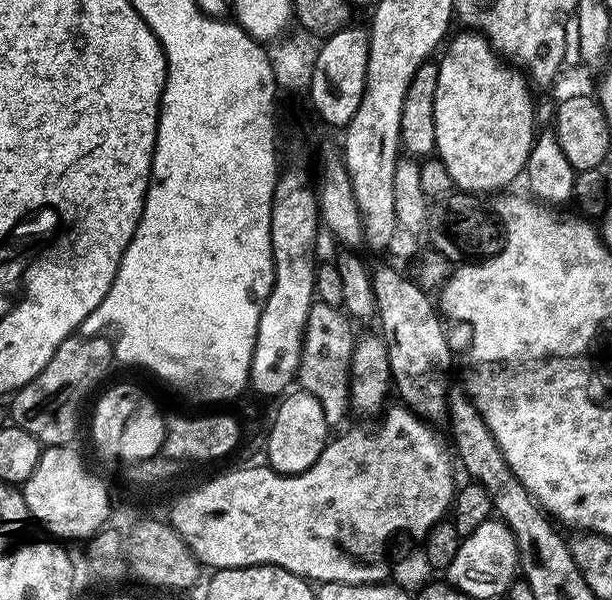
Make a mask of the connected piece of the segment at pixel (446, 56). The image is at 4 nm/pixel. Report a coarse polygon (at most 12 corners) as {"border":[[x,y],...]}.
{"border":[[483,35],[437,60],[436,145],[458,191],[519,182],[531,84]]}

